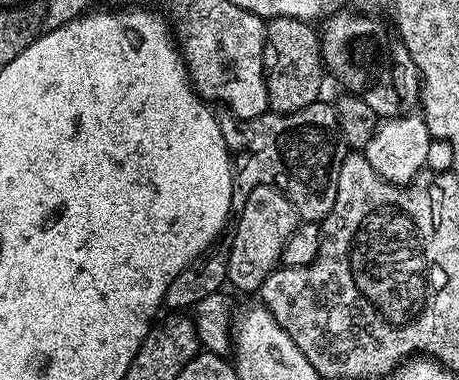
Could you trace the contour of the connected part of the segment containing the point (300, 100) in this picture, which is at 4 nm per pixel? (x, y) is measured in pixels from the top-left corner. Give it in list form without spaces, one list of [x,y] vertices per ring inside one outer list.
[[[270,18],[268,28],[268,45],[266,47],[266,88],[268,89],[268,109],[273,114],[293,114],[321,97],[320,89],[324,86],[323,48],[320,46],[321,35],[315,25],[303,22],[301,18]]]

